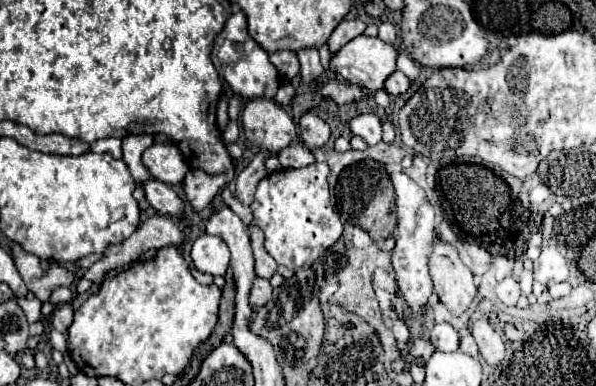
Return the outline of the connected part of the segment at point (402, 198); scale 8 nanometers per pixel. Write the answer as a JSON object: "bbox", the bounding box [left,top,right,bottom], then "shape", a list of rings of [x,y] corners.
{"bbox":[391,173,435,315],"shape":[[[393,173],[391,181],[397,193],[397,221],[399,221],[395,231],[397,245],[393,249],[393,273],[403,299],[409,303],[413,313],[419,315],[419,307],[427,303],[427,297],[433,293],[433,283],[427,269],[427,245],[431,245],[435,237],[435,209],[429,203],[425,191],[405,173]]]}

